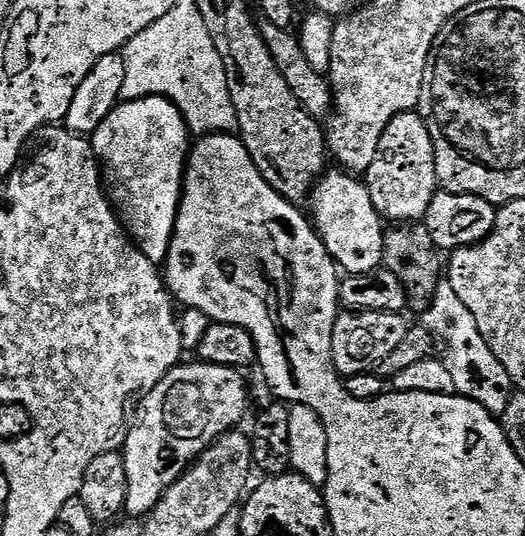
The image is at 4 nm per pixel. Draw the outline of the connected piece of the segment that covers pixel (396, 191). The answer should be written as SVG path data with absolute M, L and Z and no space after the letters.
M419 111L398 114L390 122L390 126L386 126L378 142L374 162L366 173L366 183L370 198L385 221L423 221L430 202L436 197L438 181L434 142Z

